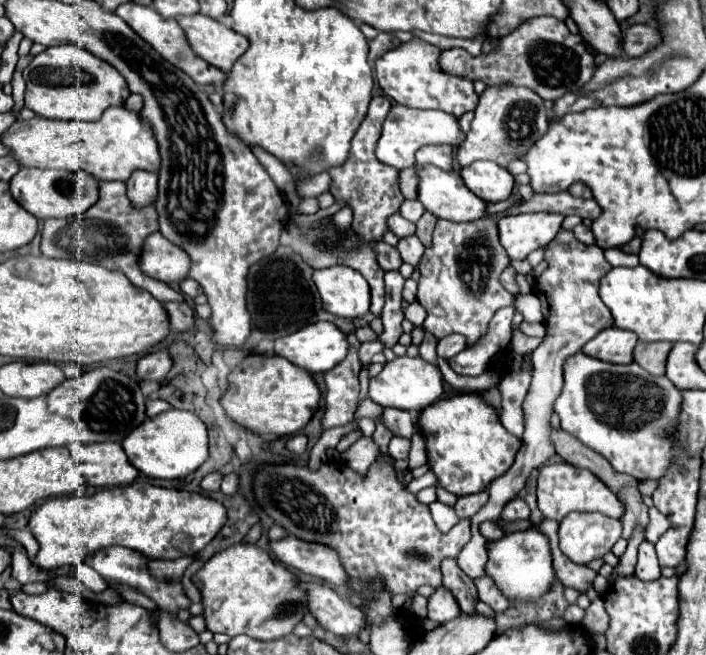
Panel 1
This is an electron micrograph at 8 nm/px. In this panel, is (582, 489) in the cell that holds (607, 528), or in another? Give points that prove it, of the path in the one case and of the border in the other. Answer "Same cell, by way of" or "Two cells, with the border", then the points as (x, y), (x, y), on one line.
Two cells, with the border (559, 523), (569, 512), (574, 511), (601, 513), (609, 518), (620, 519)

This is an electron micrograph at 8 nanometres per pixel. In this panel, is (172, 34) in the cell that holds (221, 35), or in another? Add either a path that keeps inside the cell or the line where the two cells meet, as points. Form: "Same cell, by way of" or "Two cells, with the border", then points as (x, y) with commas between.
Two cells, with the border (176, 19), (183, 32), (185, 32), (185, 36), (189, 39), (189, 44), (191, 44), (193, 50), (209, 63)

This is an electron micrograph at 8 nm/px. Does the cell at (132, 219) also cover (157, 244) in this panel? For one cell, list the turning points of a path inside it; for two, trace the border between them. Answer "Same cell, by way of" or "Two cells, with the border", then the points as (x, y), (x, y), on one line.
Two cells, with the border (159, 231), (150, 235), (148, 240), (145, 240), (144, 248), (141, 252), (140, 267), (147, 276), (173, 286)

